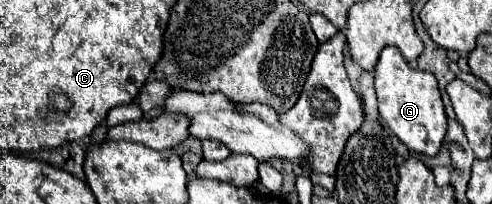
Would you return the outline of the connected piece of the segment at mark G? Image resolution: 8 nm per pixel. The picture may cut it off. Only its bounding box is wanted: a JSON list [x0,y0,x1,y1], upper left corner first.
[374,45,446,155]

